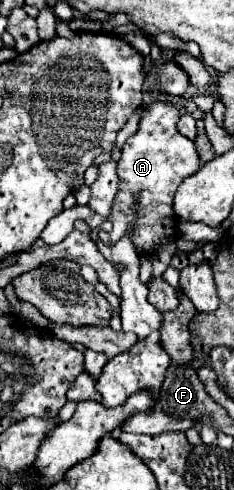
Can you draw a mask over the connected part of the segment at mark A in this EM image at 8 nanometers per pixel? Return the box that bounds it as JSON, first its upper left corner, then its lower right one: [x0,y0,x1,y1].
[106,102,200,256]

